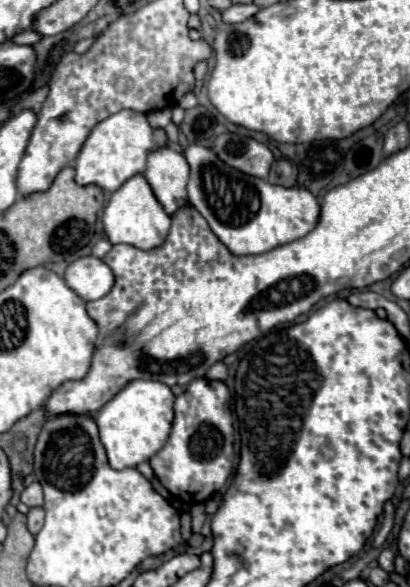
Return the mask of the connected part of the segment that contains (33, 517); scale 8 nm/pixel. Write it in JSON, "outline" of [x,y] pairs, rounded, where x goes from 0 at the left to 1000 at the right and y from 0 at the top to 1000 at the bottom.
{"outline":[[[85,864],[85,867],[71,867],[66,874],[66,901],[90,911],[90,905],[100,905],[105,898],[105,881],[110,881],[110,871],[100,864]]]}

